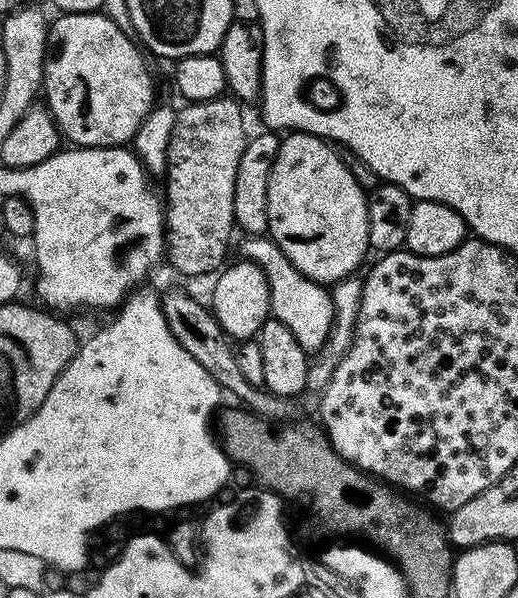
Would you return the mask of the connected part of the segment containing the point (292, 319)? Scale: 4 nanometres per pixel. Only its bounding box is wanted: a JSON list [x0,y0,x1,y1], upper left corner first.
[240,235,335,354]

